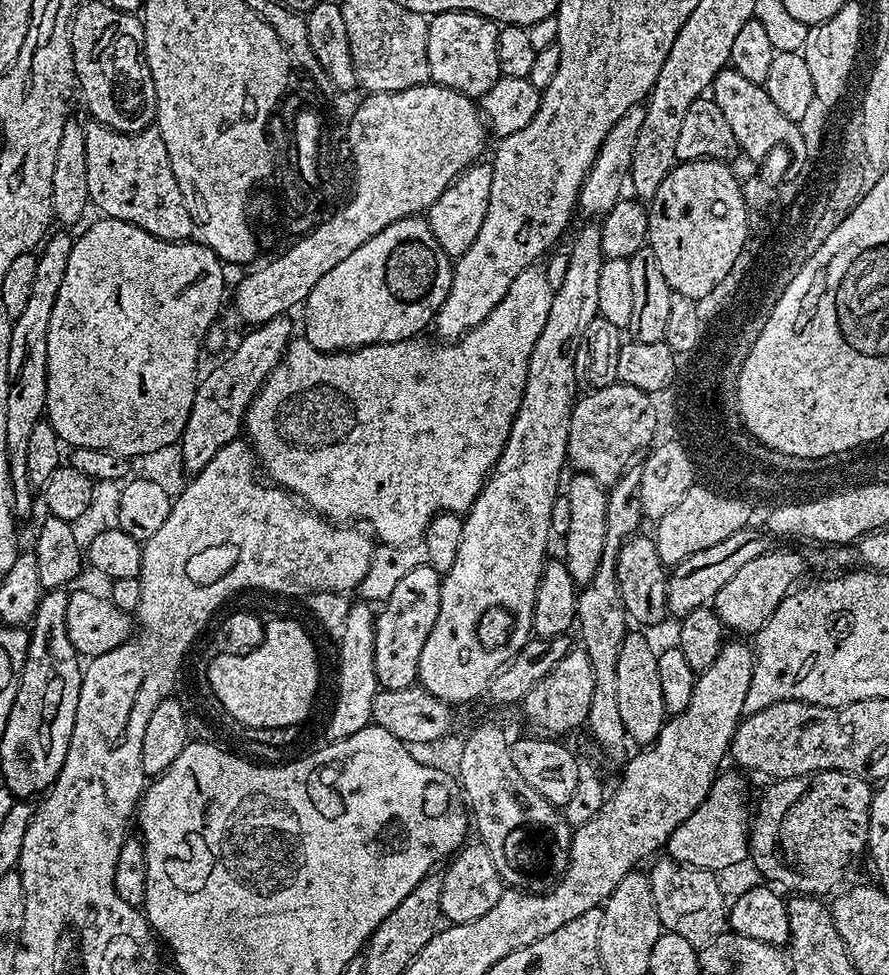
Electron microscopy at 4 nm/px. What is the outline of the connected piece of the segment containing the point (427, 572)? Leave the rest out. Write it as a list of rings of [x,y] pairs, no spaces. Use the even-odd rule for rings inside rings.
[[[428,563],[418,566],[418,570],[413,570],[411,574],[406,574],[406,578],[402,578],[400,585],[394,589],[394,594],[390,594],[390,598],[384,601],[379,609],[374,630],[374,670],[376,683],[380,688],[402,690],[411,688],[417,683],[422,646],[426,646],[426,638],[430,638],[430,630],[434,630],[434,622],[438,622],[441,583],[441,572],[431,568]]]

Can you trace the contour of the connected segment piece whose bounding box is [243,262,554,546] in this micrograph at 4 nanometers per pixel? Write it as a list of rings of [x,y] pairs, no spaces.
[[[537,262],[526,266],[526,270],[522,270],[522,274],[514,278],[514,282],[510,282],[506,298],[502,298],[502,302],[498,302],[498,306],[490,310],[490,314],[483,322],[474,326],[460,339],[451,342],[435,344],[432,340],[424,340],[425,338],[413,338],[399,340],[393,344],[367,344],[365,348],[342,352],[323,352],[314,347],[307,338],[293,339],[280,367],[273,370],[267,382],[261,386],[260,393],[254,398],[247,414],[244,415],[243,431],[246,433],[247,443],[251,444],[256,454],[259,467],[263,471],[264,468],[268,471],[267,479],[273,485],[295,494],[311,511],[323,516],[325,520],[333,522],[365,520],[369,524],[367,527],[371,535],[380,544],[406,546],[423,541],[426,526],[430,526],[430,522],[440,512],[467,513],[484,488],[484,481],[495,468],[508,441],[510,426],[518,414],[518,406],[524,397],[530,354],[534,354],[538,334],[542,334],[542,326],[546,326],[553,291],[550,282],[546,282],[543,263]]]

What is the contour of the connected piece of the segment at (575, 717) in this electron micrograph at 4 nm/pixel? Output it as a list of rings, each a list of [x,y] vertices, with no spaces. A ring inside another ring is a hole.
[[[569,650],[562,662],[538,681],[522,701],[524,716],[533,724],[533,729],[544,734],[572,732],[585,727],[590,714],[590,698],[594,698],[594,674],[590,658],[582,650]]]

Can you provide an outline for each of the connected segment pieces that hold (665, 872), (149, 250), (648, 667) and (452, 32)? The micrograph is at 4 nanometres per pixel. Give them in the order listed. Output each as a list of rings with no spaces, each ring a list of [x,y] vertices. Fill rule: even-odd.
[[[671,858],[663,859],[647,873],[661,929],[686,938],[697,950],[702,949],[726,932],[726,900],[724,904],[724,892],[716,881],[717,873],[706,868],[690,868]]]
[[[99,218],[79,237],[75,237],[72,249],[70,250],[70,262],[66,262],[66,279],[62,282],[62,290],[58,290],[58,302],[54,302],[54,314],[50,314],[50,334],[46,338],[46,358],[48,359],[48,381],[46,382],[46,419],[52,428],[59,434],[61,441],[72,448],[97,448],[103,452],[117,452],[120,456],[133,458],[138,455],[148,454],[152,450],[159,450],[164,446],[171,446],[177,443],[186,426],[186,418],[190,414],[190,406],[194,402],[196,385],[198,383],[198,372],[196,376],[196,363],[200,360],[204,336],[210,330],[212,323],[221,315],[220,303],[224,300],[224,271],[225,265],[213,252],[203,243],[177,242],[175,240],[159,240],[156,236],[147,235],[142,229],[133,224],[128,225],[125,220],[109,220]]]
[[[640,630],[629,631],[622,642],[622,650],[618,650],[618,710],[622,713],[622,726],[624,727],[625,737],[632,740],[636,746],[647,746],[653,744],[662,730],[666,713],[662,702],[662,685],[658,679],[658,655],[657,649],[652,649],[652,644],[643,636]]]
[[[438,12],[429,19],[428,37],[426,38],[426,58],[428,59],[428,75],[431,83],[441,84],[464,96],[479,98],[494,86],[501,78],[498,66],[498,34],[500,28],[496,21],[488,20],[477,12]]]

